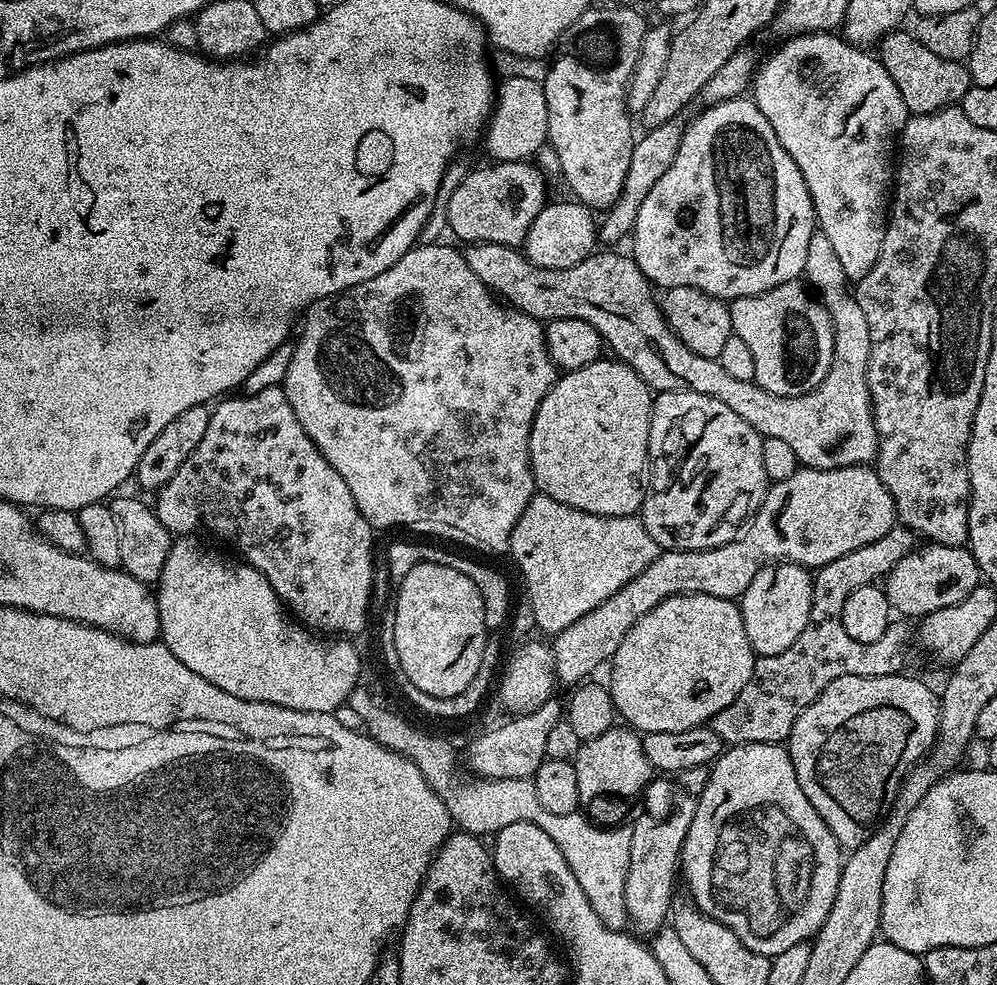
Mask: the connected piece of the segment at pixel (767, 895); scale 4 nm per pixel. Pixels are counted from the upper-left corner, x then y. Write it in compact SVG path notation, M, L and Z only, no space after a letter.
M738 744L722 751L711 765L706 786L700 791L696 800L694 822L690 822L690 830L684 839L683 848L680 849L679 867L682 869L682 880L688 883L687 895L704 915L730 926L730 930L734 930L734 934L738 934L738 938L742 938L742 942L750 946L750 950L771 958L782 954L782 950L790 950L790 946L811 941L822 926L822 922L826 922L826 914L830 914L834 906L834 894L838 894L842 849L834 834L830 834L830 826L822 822L822 814L818 814L818 810L810 806L810 798L802 794L802 786L798 786L798 778L794 774L794 762L790 762L787 747L784 744Z

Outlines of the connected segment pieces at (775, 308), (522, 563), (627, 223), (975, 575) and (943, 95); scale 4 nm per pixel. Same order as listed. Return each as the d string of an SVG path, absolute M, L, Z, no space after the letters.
M799 279L786 282L782 286L774 286L774 290L766 290L757 296L743 296L728 304L728 313L730 314L730 322L734 335L742 338L742 342L746 342L746 347L750 349L750 355L754 357L754 374L756 375L756 384L762 386L762 390L770 390L770 394L782 394L783 396L797 396L798 394L806 394L810 390L814 390L822 382L822 378L826 378L826 374L832 365L832 355L834 354L834 330L832 323L828 317L828 311L824 309L824 305L819 299Z
M543 494L533 496L530 506L522 510L508 547L524 575L532 616L537 626L549 634L566 630L582 614L590 614L594 606L602 606L626 582L638 578L658 555L658 546L639 515L586 514Z
M678 118L671 119L670 122L659 124L657 127L645 131L644 136L641 139L639 137L633 143L630 167L627 171L626 181L623 182L623 190L612 207L603 213L604 218L601 217L597 227L597 237L603 245L616 246L616 243L631 233L643 199L650 194L651 187L666 174L671 163L674 162L678 146L681 145L684 129L683 125L679 124Z
M931 542L923 546L913 548L883 577L882 587L893 613L923 618L934 614L934 610L962 602L966 594L981 587L980 567L967 547L955 548Z
M897 30L889 32L878 41L878 58L894 78L894 86L898 86L898 94L902 94L902 102L906 102L909 113L913 116L930 114L943 108L951 108L961 103L960 99L973 87L967 67L961 61L938 58L911 31Z

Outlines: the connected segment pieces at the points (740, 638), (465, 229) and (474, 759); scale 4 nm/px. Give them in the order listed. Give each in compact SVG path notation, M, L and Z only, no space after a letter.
M710 594L667 596L654 606L654 610L642 614L642 618L630 626L630 634L622 638L622 646L612 655L612 701L619 719L641 734L707 725L718 710L726 710L726 706L742 694L742 686L746 686L750 674L754 674L756 658L750 638L746 638L746 626L742 626L742 614L736 600L714 598Z
M502 160L489 163L489 168L476 168L469 176L464 176L456 184L456 189L448 196L448 224L452 232L463 242L485 244L494 242L502 246L520 248L524 243L530 226L534 226L534 218L549 203L546 177L535 163L528 160Z
M551 698L532 713L513 715L505 724L484 732L468 748L468 764L477 777L486 780L498 778L522 778L535 776L538 766L546 759L546 737L554 722L562 718L562 704L556 698Z

